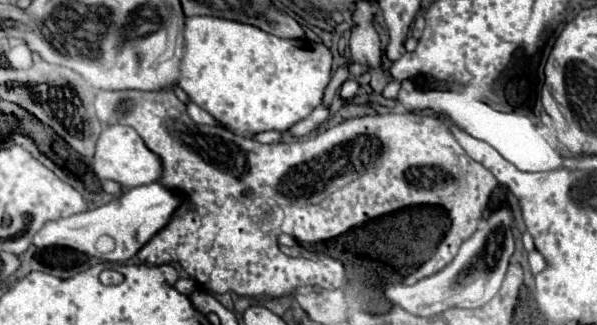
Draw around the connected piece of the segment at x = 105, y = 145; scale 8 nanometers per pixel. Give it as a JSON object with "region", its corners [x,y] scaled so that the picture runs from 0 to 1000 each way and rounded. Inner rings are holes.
{"region":[[[193,382],[193,388],[176,394],[166,418],[162,462],[159,462],[156,529],[169,554],[193,554],[206,578],[226,578],[226,572],[263,560],[273,535],[273,505],[270,505],[270,486],[243,449],[243,437],[226,406],[226,394]]]}

